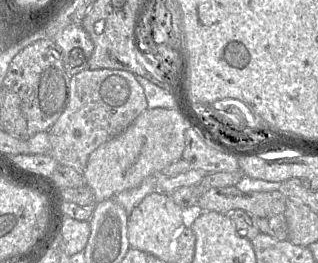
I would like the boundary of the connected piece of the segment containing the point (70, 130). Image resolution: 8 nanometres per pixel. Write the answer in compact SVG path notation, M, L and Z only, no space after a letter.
M86 68L70 77L68 103L47 130L50 152L45 154L50 154L58 164L72 167L84 174L90 153L122 133L147 108L144 90L133 73Z

